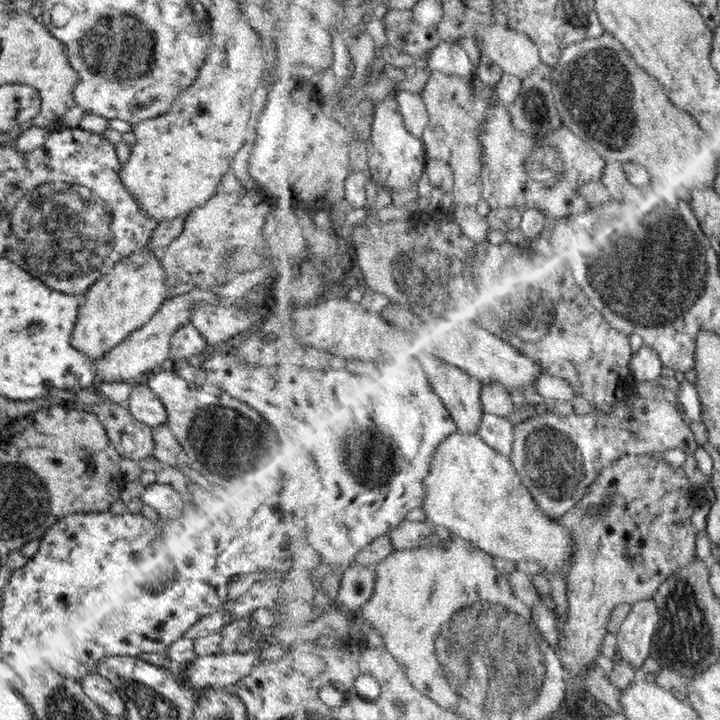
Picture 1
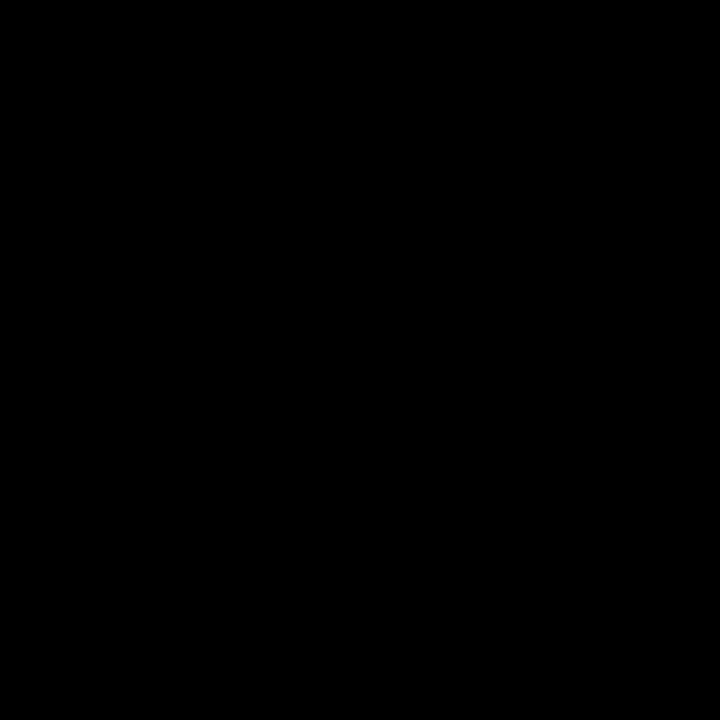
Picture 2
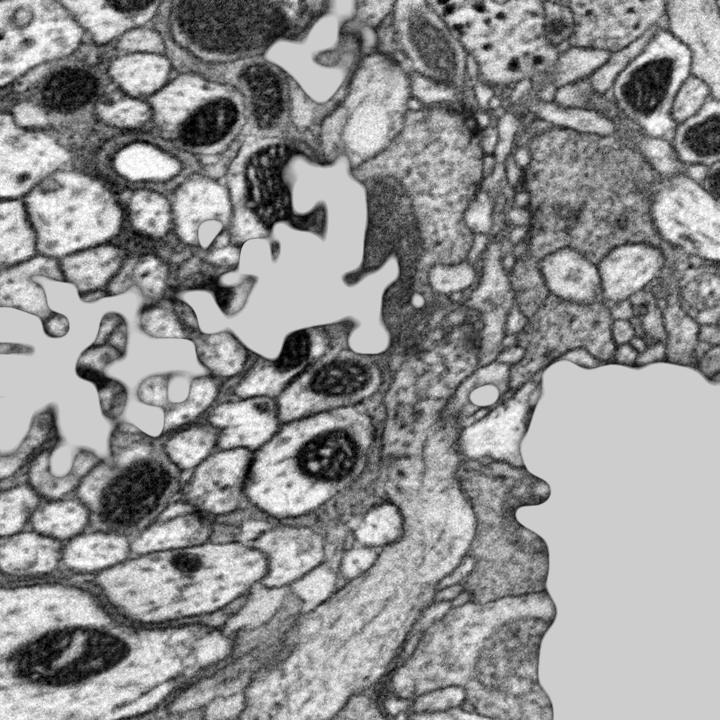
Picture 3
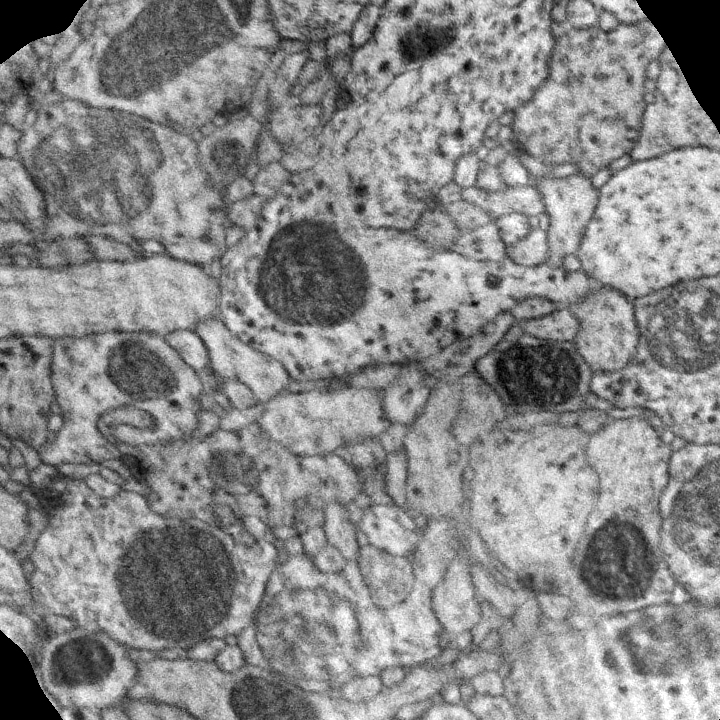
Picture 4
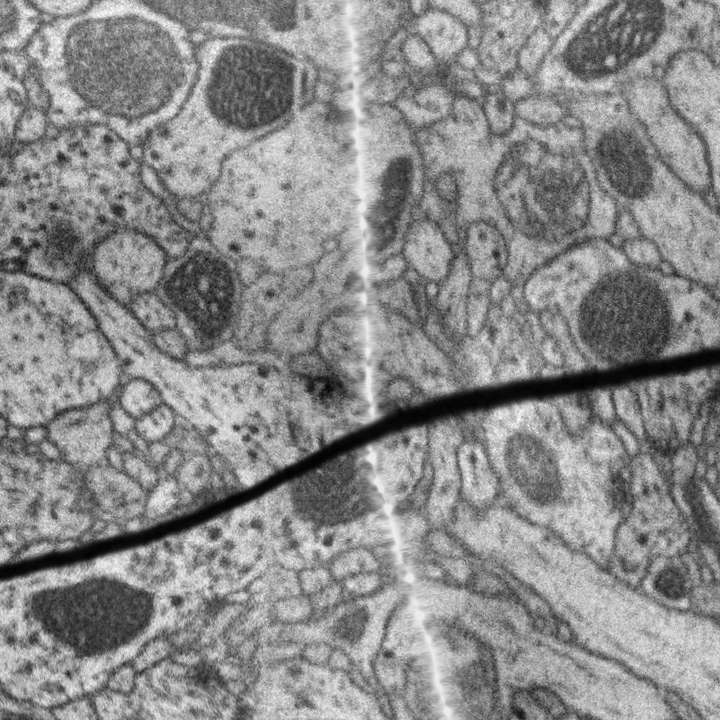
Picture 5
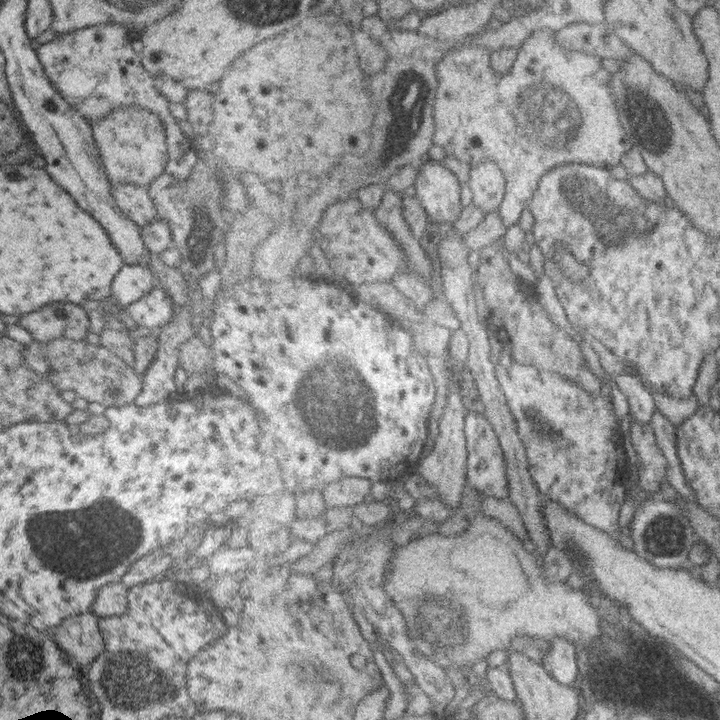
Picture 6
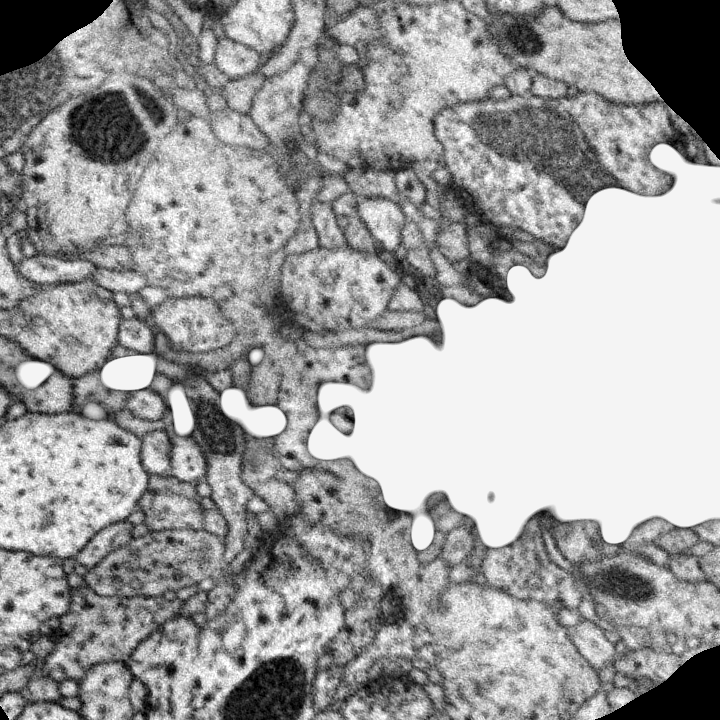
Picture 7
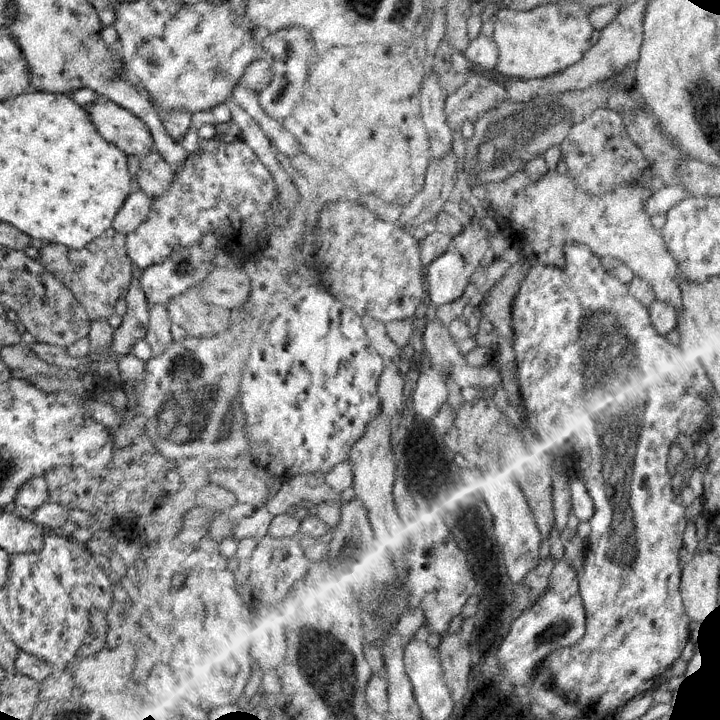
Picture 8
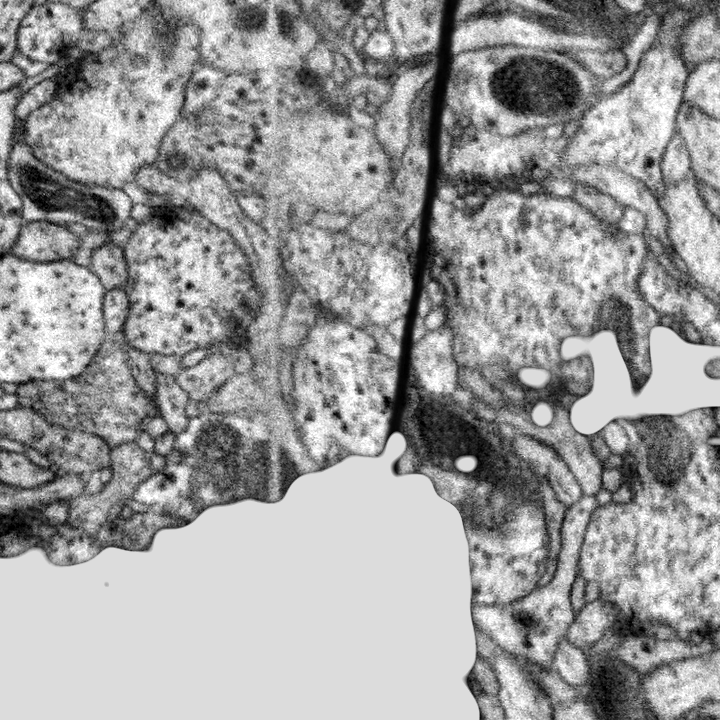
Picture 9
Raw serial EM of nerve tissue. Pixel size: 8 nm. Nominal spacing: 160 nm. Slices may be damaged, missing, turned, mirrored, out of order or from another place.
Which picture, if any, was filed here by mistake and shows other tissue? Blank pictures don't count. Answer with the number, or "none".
3

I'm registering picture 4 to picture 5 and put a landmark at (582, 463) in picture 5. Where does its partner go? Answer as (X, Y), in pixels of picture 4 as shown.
(101, 410)

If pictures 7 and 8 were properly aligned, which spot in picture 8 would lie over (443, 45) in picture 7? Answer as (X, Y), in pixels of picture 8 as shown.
(626, 204)

